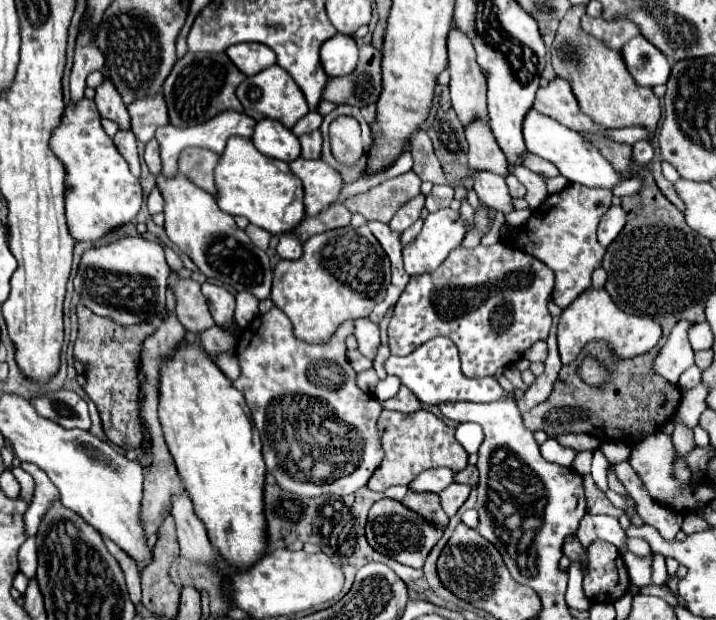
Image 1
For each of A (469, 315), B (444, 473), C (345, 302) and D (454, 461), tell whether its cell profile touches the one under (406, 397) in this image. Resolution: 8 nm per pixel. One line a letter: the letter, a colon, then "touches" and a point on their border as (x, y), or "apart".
A: apart
B: apart
C: apart
D: touches (401, 411)

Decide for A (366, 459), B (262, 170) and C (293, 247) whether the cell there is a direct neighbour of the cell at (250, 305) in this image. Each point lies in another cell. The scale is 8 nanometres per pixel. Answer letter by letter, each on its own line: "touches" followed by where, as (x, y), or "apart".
A: touches (249, 323)
B: apart
C: apart

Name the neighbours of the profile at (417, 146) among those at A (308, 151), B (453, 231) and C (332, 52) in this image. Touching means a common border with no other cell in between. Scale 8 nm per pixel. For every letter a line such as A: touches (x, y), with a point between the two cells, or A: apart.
A: apart
B: apart
C: apart

